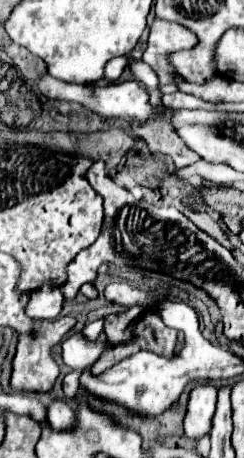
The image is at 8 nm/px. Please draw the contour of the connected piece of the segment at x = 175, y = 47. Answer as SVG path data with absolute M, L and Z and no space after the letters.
M154 19L148 47L142 59L158 75L158 83L168 85L172 83L172 75L176 73L168 55L182 49L192 49L192 47L194 47L194 33L190 29L178 23L162 23L162 19Z

